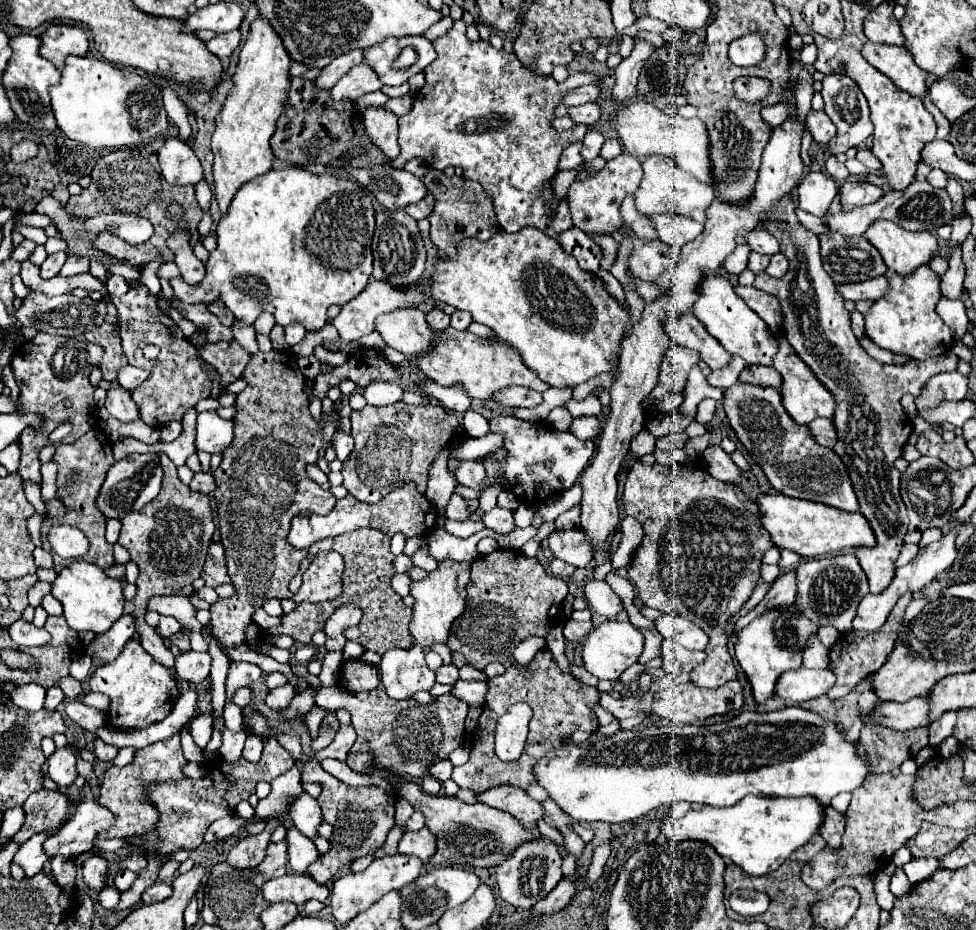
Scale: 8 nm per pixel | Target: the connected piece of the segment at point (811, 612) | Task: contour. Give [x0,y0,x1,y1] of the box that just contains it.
[795,553,869,633]

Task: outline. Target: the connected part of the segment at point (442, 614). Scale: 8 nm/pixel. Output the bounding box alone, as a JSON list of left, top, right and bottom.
[409,559,469,647]

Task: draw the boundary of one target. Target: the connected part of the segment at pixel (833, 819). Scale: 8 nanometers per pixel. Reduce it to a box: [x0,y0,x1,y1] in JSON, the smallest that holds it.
[819,805,847,847]

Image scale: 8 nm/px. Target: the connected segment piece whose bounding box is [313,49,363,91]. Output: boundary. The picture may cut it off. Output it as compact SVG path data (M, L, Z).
M357 49L357 51L349 51L347 55L341 55L337 59L333 59L325 69L321 69L321 73L315 77L315 87L317 89L331 89L351 67L359 65L363 61L363 51Z

